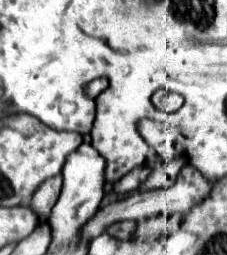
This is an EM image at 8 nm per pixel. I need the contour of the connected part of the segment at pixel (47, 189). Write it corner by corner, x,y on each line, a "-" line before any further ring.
58,174
58,176
52,176
52,178
44,180
38,186
38,190
34,192
30,206
32,206
32,210
38,214
38,218
42,222
46,222
52,206
56,204
56,198
60,196
60,190
62,190
62,176

